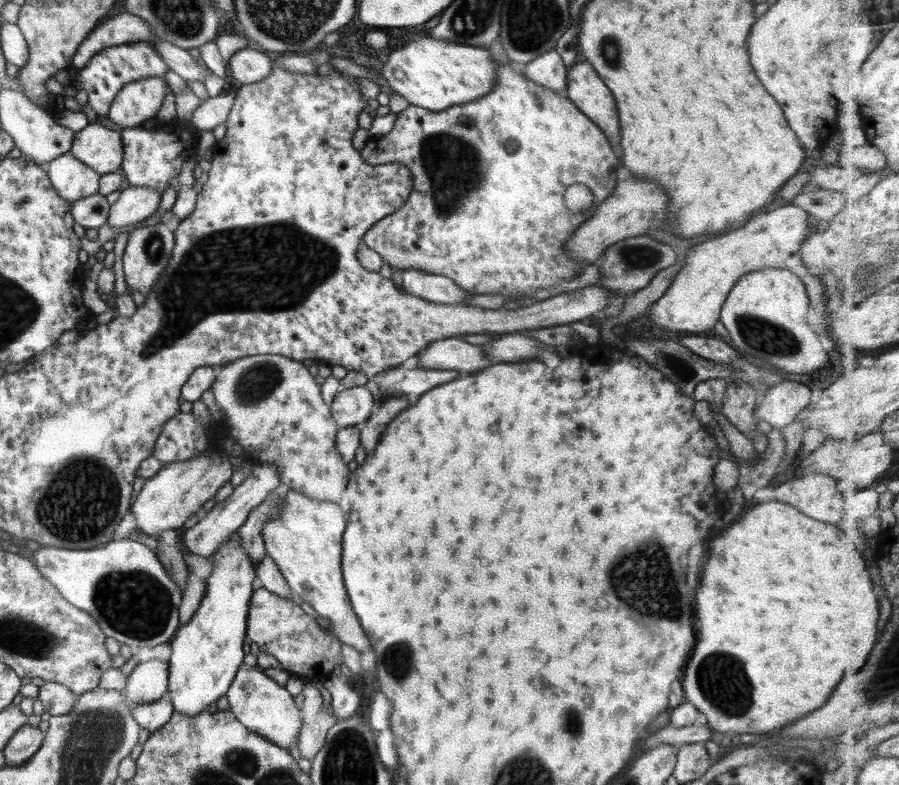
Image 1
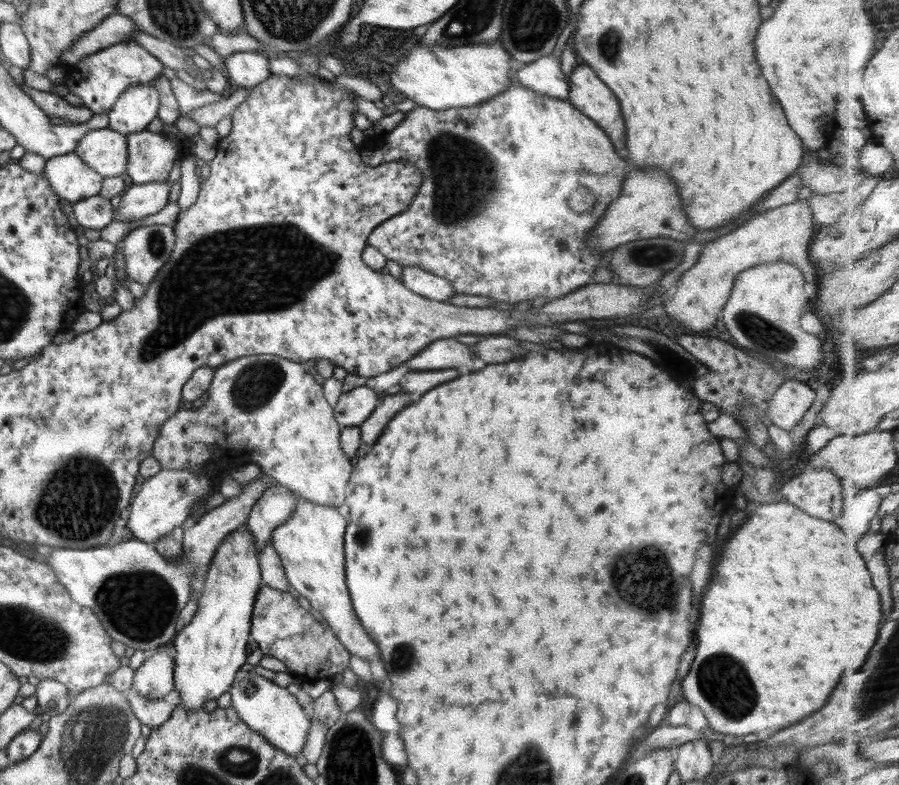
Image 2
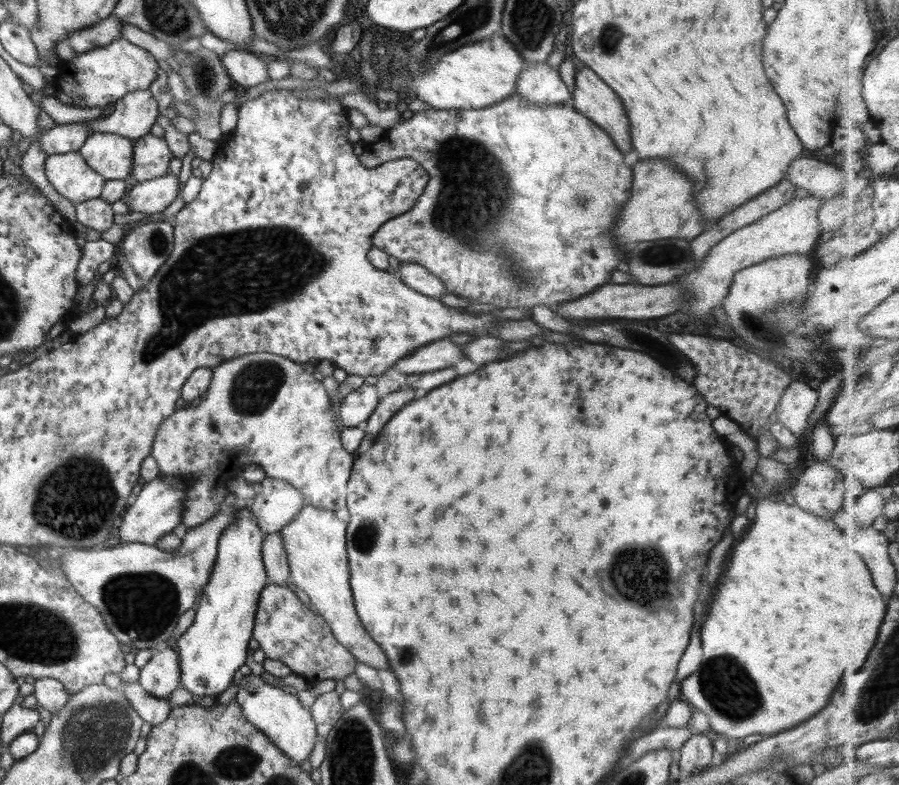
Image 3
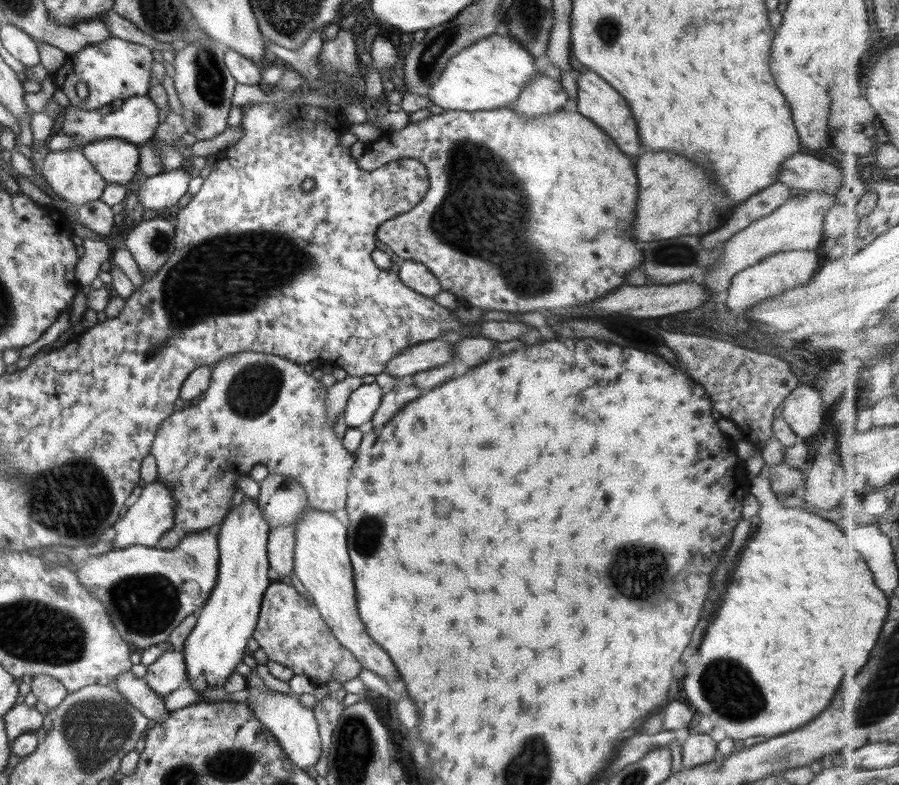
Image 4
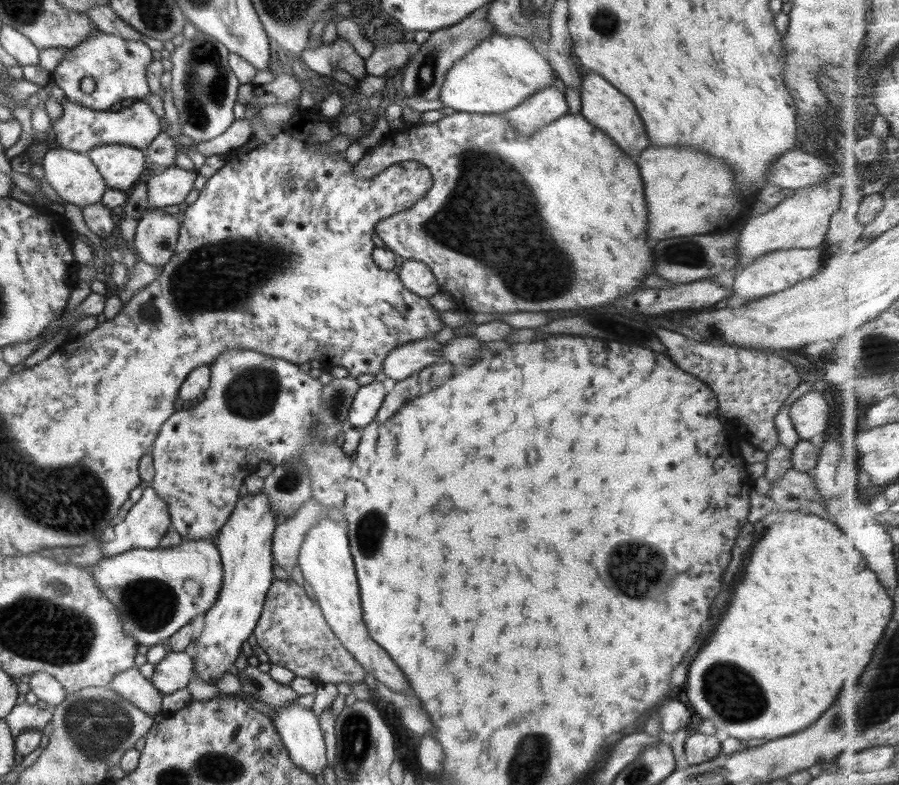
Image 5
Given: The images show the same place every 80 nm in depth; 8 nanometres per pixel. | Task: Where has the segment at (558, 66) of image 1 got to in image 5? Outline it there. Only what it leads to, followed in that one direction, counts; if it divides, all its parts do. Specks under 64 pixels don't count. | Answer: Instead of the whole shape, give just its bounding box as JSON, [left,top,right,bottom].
[501,83,569,136]

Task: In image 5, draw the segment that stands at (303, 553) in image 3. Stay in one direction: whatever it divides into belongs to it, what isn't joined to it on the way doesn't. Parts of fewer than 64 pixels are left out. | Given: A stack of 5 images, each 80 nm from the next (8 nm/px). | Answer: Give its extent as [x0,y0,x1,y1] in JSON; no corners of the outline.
[298,512,412,695]

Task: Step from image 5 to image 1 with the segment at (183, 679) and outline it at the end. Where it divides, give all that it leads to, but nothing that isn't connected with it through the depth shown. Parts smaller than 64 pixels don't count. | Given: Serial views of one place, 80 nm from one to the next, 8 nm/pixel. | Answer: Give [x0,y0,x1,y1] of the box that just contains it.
[123,658,168,707]

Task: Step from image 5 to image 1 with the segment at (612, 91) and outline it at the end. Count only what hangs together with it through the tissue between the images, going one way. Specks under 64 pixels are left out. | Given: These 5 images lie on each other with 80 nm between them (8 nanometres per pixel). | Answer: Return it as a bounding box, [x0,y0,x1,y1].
[565,62,622,156]

